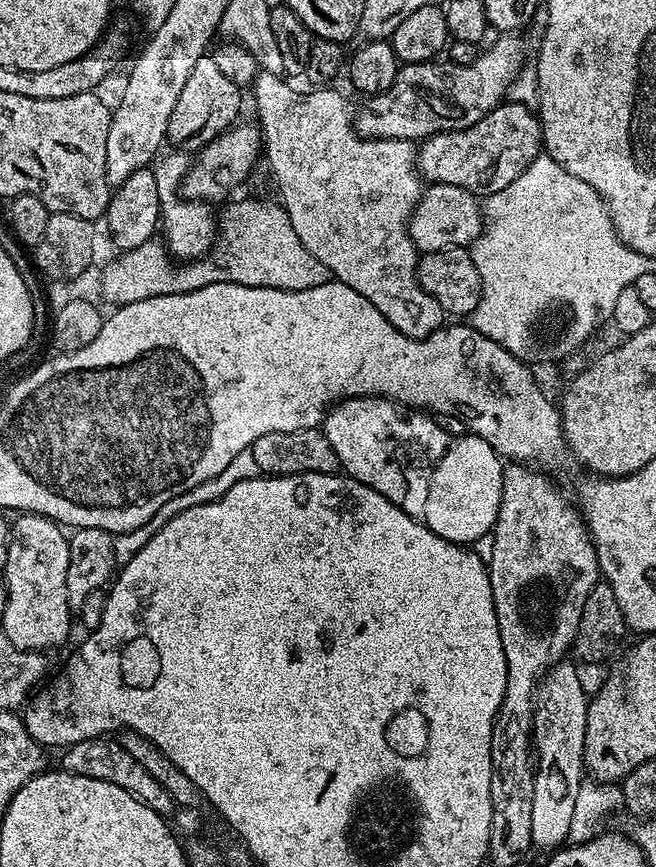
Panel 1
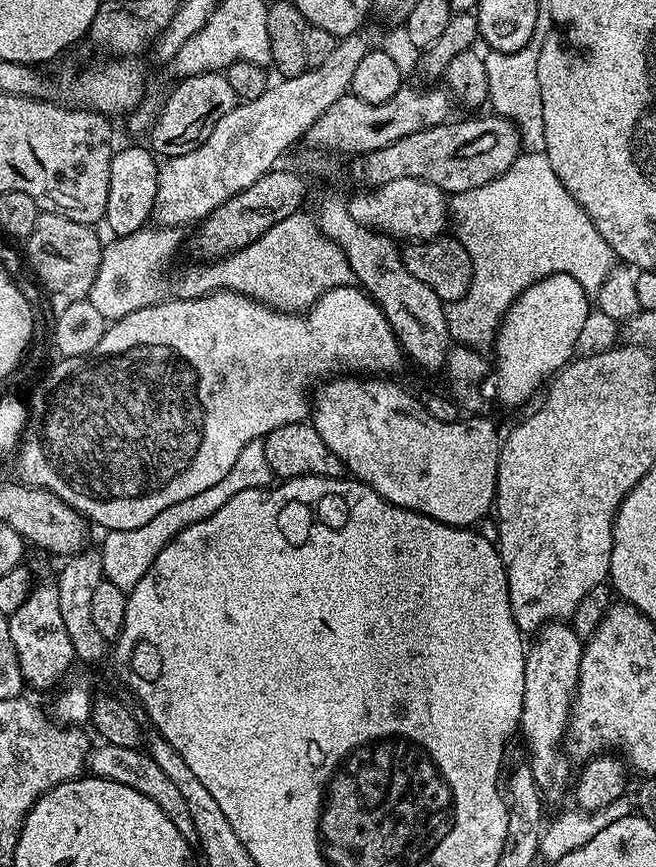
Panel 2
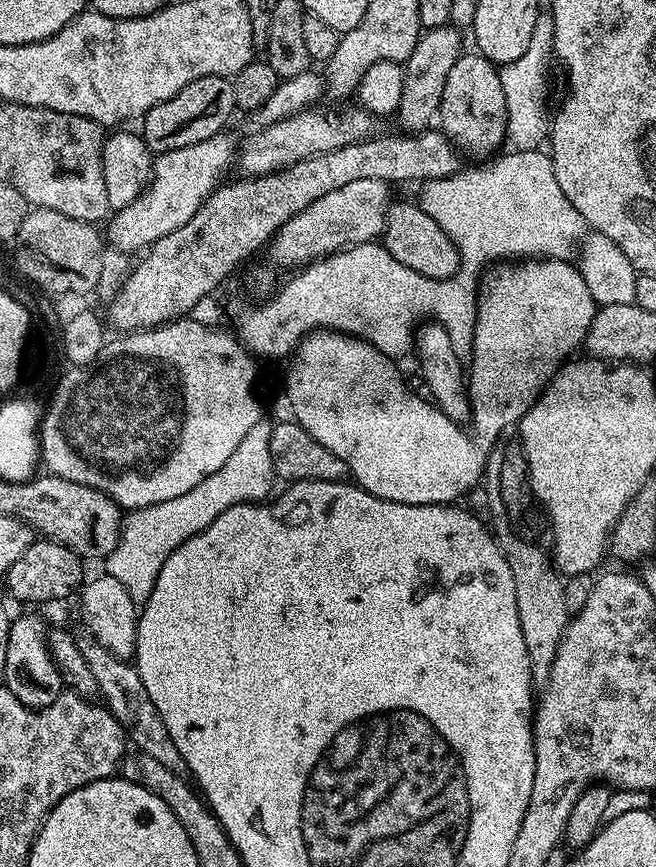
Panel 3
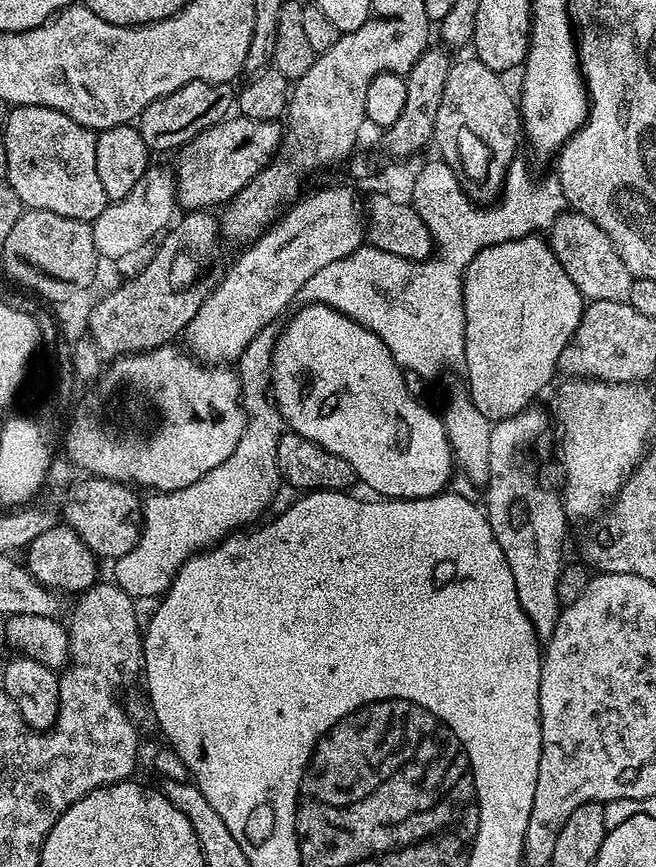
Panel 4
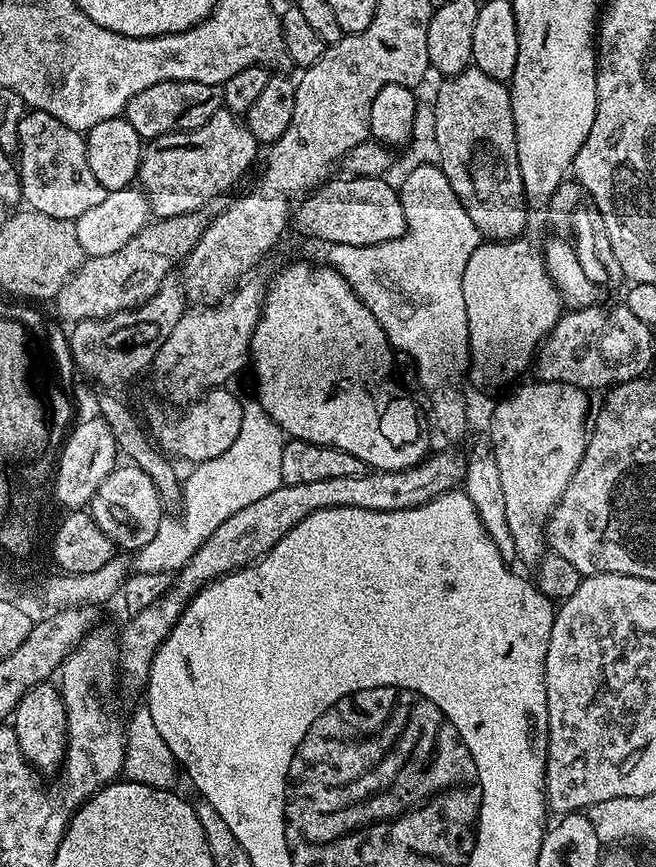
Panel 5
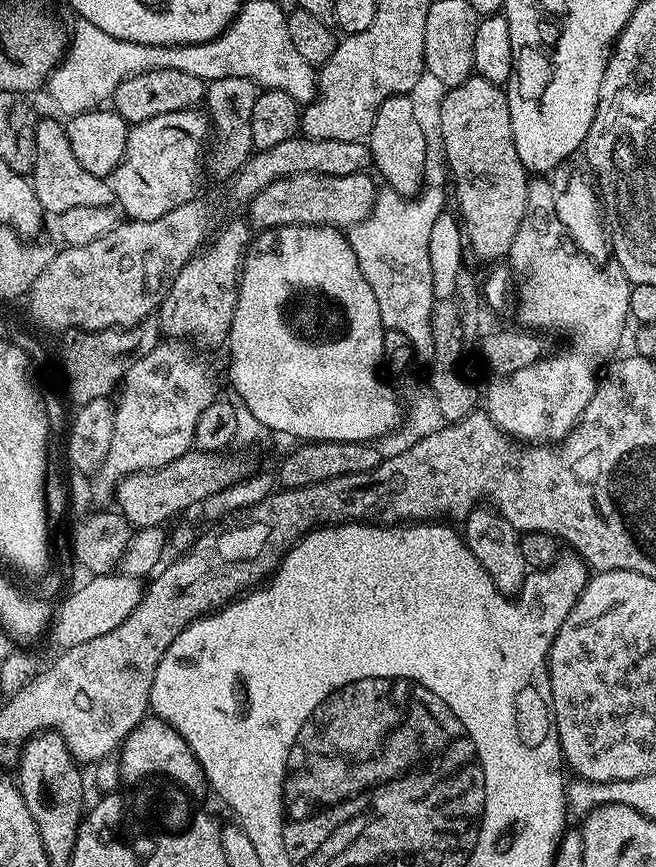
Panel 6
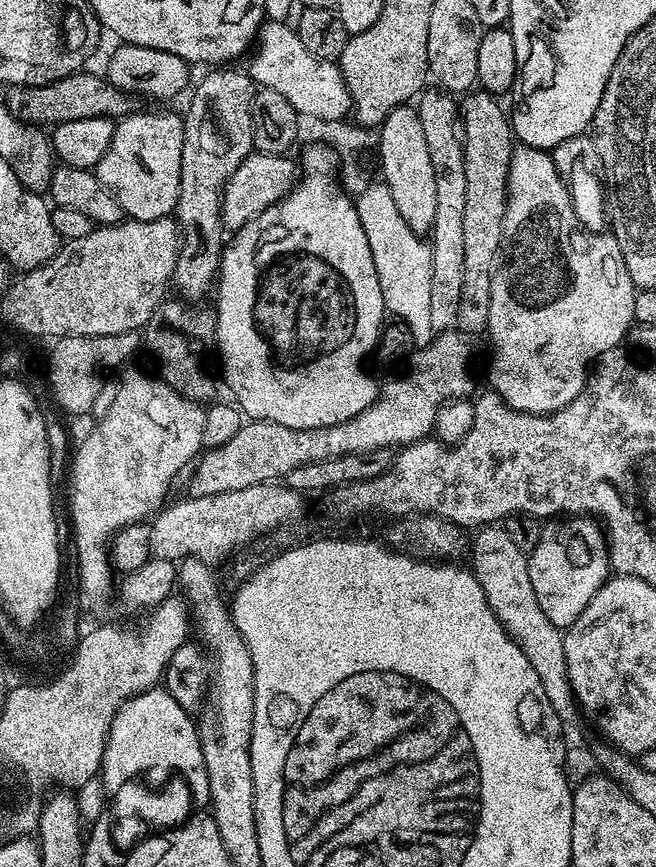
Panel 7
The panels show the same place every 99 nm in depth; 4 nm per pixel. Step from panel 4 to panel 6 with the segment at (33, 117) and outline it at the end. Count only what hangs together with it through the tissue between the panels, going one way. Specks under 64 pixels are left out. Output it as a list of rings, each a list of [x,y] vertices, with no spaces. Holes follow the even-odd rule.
[[[56,120],[35,121],[34,130],[34,166],[30,173],[32,189],[38,194],[38,202],[45,213],[55,214],[62,210],[70,210],[73,204],[82,206],[109,206],[113,203],[111,183],[103,176],[90,174],[85,170],[78,158],[74,158],[74,150],[70,150],[67,127]]]

